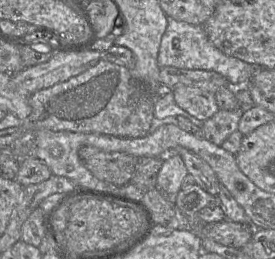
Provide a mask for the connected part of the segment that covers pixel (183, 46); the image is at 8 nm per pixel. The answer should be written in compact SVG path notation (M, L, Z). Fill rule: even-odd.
M167 17L167 28L162 36L158 52L158 65L188 70L214 71L225 77L233 88L242 87L257 70L256 66L228 56L217 49L209 40L203 25L191 25Z

